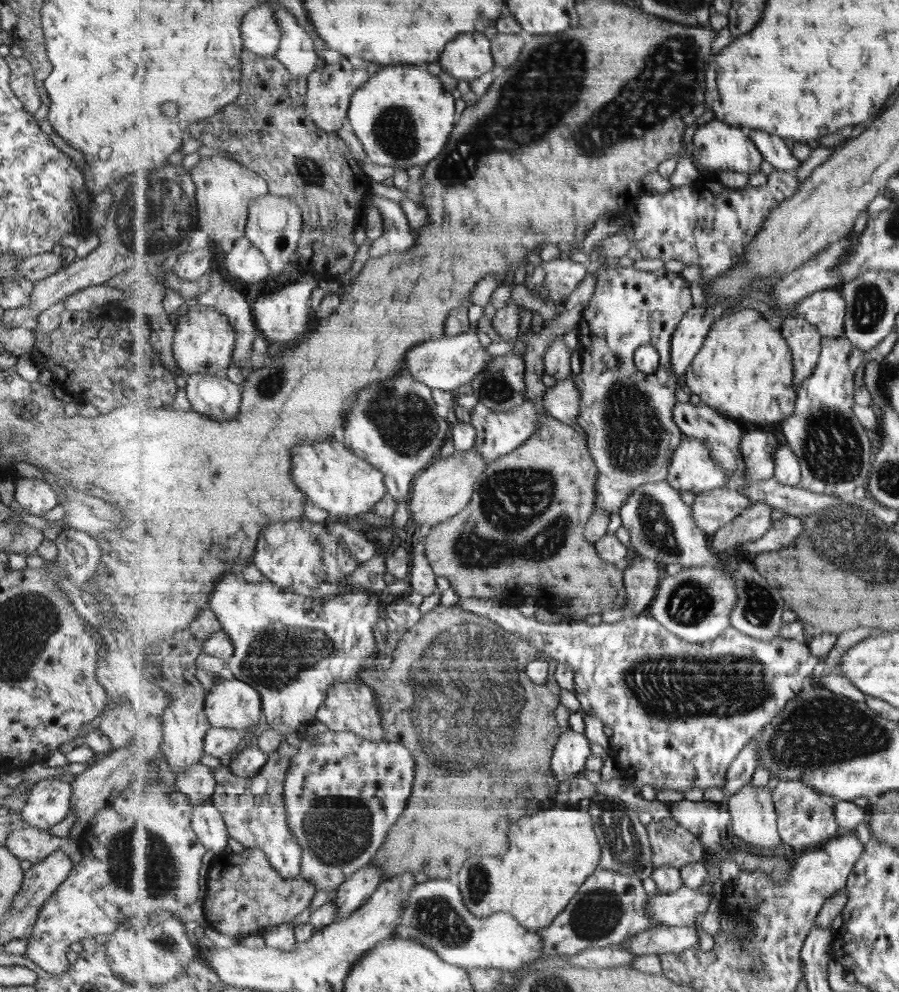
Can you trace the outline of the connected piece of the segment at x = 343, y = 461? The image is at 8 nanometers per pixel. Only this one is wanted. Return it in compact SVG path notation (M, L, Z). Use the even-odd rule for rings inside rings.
M333 438L321 442L310 442L295 448L293 464L295 464L293 476L299 488L313 504L328 511L332 519L358 520L361 514L374 512L377 504L388 493L384 474L369 462L359 459L359 456L356 456L345 444Z

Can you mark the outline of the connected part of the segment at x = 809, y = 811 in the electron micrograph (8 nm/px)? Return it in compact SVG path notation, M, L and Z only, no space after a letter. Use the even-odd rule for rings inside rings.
M783 781L772 790L777 812L779 835L787 845L794 848L827 844L840 833L839 822L835 818L837 801L833 796L819 792L803 781Z

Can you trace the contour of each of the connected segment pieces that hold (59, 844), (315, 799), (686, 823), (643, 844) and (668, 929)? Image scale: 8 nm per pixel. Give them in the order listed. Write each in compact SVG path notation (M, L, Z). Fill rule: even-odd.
M21 826L13 828L7 834L3 845L19 861L26 860L31 865L41 862L45 855L51 854L55 850L63 850L69 856L73 866L81 860L77 841L67 837L51 836L45 831L39 832L35 828L21 828Z
M329 729L306 734L297 753L290 759L285 794L291 833L295 833L303 849L301 877L318 890L337 891L355 872L373 863L391 830L406 812L416 777L414 756L399 742L375 742L354 732Z
M683 799L666 803L671 810L671 821L693 832L707 852L714 853L715 849L720 849L721 834L730 833L733 824L727 799L719 802L692 802Z
M595 793L589 799L588 811L594 818L594 830L599 844L602 845L600 869L637 876L643 880L651 878L656 868L653 863L652 844L646 826L639 820L639 811L631 808L623 800L603 793Z
M656 925L645 930L627 941L619 944L621 948L633 951L636 956L641 954L663 955L665 953L681 953L699 945L699 930L693 925L663 926Z

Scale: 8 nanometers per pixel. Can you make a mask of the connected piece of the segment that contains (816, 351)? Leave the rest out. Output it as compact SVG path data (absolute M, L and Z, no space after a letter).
M788 315L782 324L782 334L791 346L795 360L795 389L813 376L821 359L822 339L819 329L801 315Z

